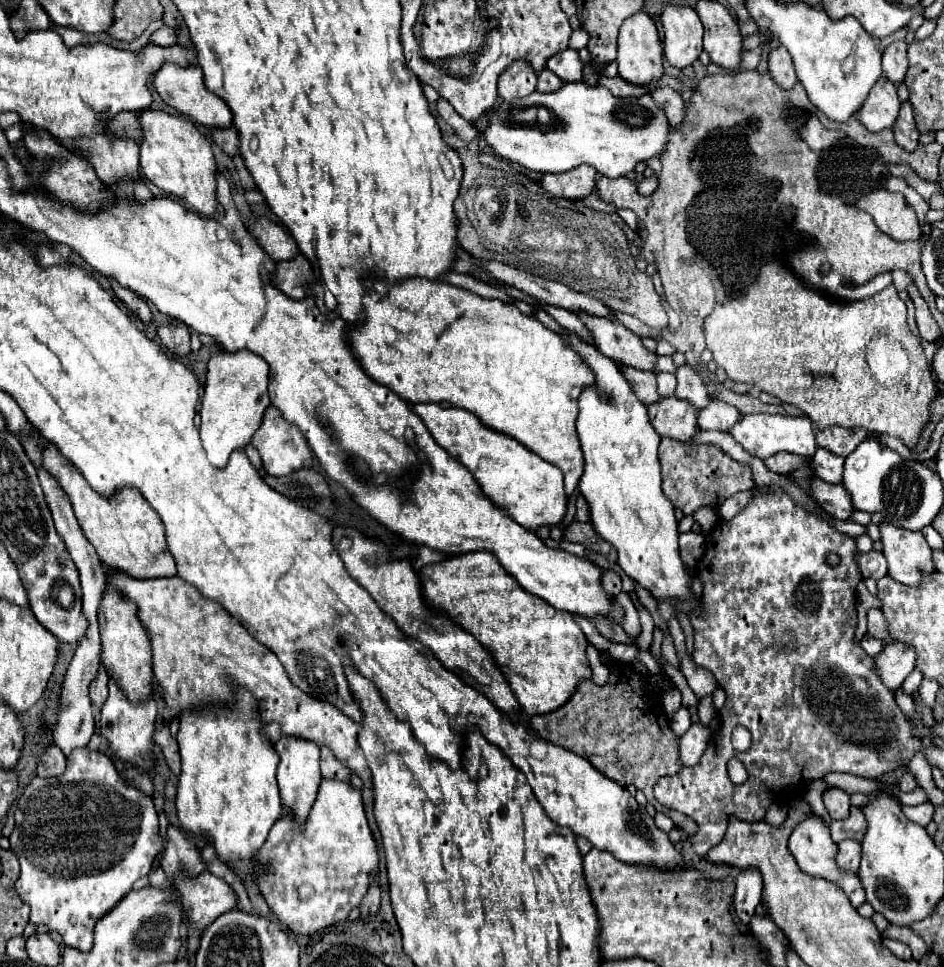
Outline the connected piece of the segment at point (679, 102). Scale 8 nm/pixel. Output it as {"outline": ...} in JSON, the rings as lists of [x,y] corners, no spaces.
{"outline":[[[660,87],[660,89],[654,91],[654,99],[666,107],[664,111],[666,111],[666,115],[668,115],[670,125],[680,125],[680,123],[684,121],[686,103],[684,103],[684,99],[680,97],[680,93],[676,93],[676,91],[670,89],[670,87]]]}

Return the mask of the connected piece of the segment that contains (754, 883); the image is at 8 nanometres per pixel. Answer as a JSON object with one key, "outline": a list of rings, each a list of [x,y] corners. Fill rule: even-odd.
{"outline":[[[756,869],[740,871],[736,877],[734,907],[744,925],[750,923],[756,905],[762,901],[762,875]]]}

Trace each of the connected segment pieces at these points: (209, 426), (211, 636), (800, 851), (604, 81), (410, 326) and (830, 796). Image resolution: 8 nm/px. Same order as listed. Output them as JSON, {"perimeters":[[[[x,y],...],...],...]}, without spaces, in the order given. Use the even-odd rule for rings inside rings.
{"perimeters":[[[[250,351],[214,355],[208,363],[208,377],[202,399],[200,439],[208,461],[214,467],[226,467],[230,453],[244,449],[254,431],[262,425],[264,411],[270,407],[268,399],[268,363]]],[[[114,573],[110,575],[110,583],[140,607],[140,619],[152,639],[154,675],[168,707],[180,713],[182,709],[198,707],[198,703],[224,703],[232,699],[230,691],[234,691],[234,685],[244,685],[260,703],[262,723],[276,721],[282,725],[284,735],[304,737],[330,747],[336,759],[358,773],[370,787],[370,771],[356,741],[362,725],[338,711],[330,701],[314,699],[298,689],[288,679],[278,657],[252,639],[222,605],[202,597],[194,585],[178,575],[170,579],[138,581]]],[[[810,815],[806,821],[798,823],[798,827],[796,827],[796,829],[792,831],[792,835],[790,835],[788,849],[790,849],[792,857],[796,859],[798,867],[800,867],[804,873],[814,875],[814,877],[826,877],[826,879],[838,883],[838,885],[846,891],[846,895],[850,897],[850,903],[852,903],[854,907],[860,907],[860,905],[866,901],[866,899],[864,899],[864,887],[862,887],[858,875],[856,875],[856,873],[846,873],[846,871],[842,871],[842,869],[836,865],[835,857],[838,853],[838,849],[836,849],[836,843],[832,840],[828,827],[822,823],[822,819],[818,819],[816,815]]],[[[602,77],[602,79],[598,79],[598,85],[610,89],[616,97],[638,97],[642,93],[648,93],[648,87],[630,85],[622,77]]],[[[420,277],[396,285],[376,283],[372,293],[364,297],[364,309],[366,319],[356,327],[348,327],[348,343],[374,381],[390,387],[412,405],[448,401],[474,413],[488,429],[516,439],[542,459],[558,465],[564,471],[566,495],[570,497],[576,491],[584,467],[576,433],[578,395],[594,385],[596,379],[590,367],[582,363],[582,357],[572,347],[566,347],[558,333],[550,331],[536,317],[522,315],[516,305],[482,299],[450,283]]],[[[830,789],[824,795],[824,805],[830,813],[832,819],[846,819],[846,815],[850,815],[850,795],[842,789]]]]}

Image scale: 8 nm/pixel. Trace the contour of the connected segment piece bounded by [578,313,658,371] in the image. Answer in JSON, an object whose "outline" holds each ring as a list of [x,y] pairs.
{"outline":[[[578,313],[582,323],[594,335],[596,347],[600,353],[610,357],[618,365],[628,365],[640,371],[654,371],[658,355],[648,351],[640,337],[628,331],[620,321],[598,319],[596,315]]]}

